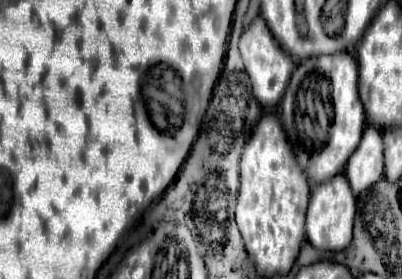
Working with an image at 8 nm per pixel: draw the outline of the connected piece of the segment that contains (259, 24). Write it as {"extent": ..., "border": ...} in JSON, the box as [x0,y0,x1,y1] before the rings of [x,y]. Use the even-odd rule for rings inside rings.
{"extent":[240,16,294,110],"border":[[[260,16],[254,18],[252,24],[242,32],[242,36],[240,36],[240,54],[242,54],[246,72],[248,72],[250,82],[252,82],[254,98],[262,104],[262,108],[274,110],[278,106],[280,98],[284,96],[288,80],[294,72],[294,60],[276,44],[276,40],[268,32],[268,26],[264,24],[264,20]]]}

